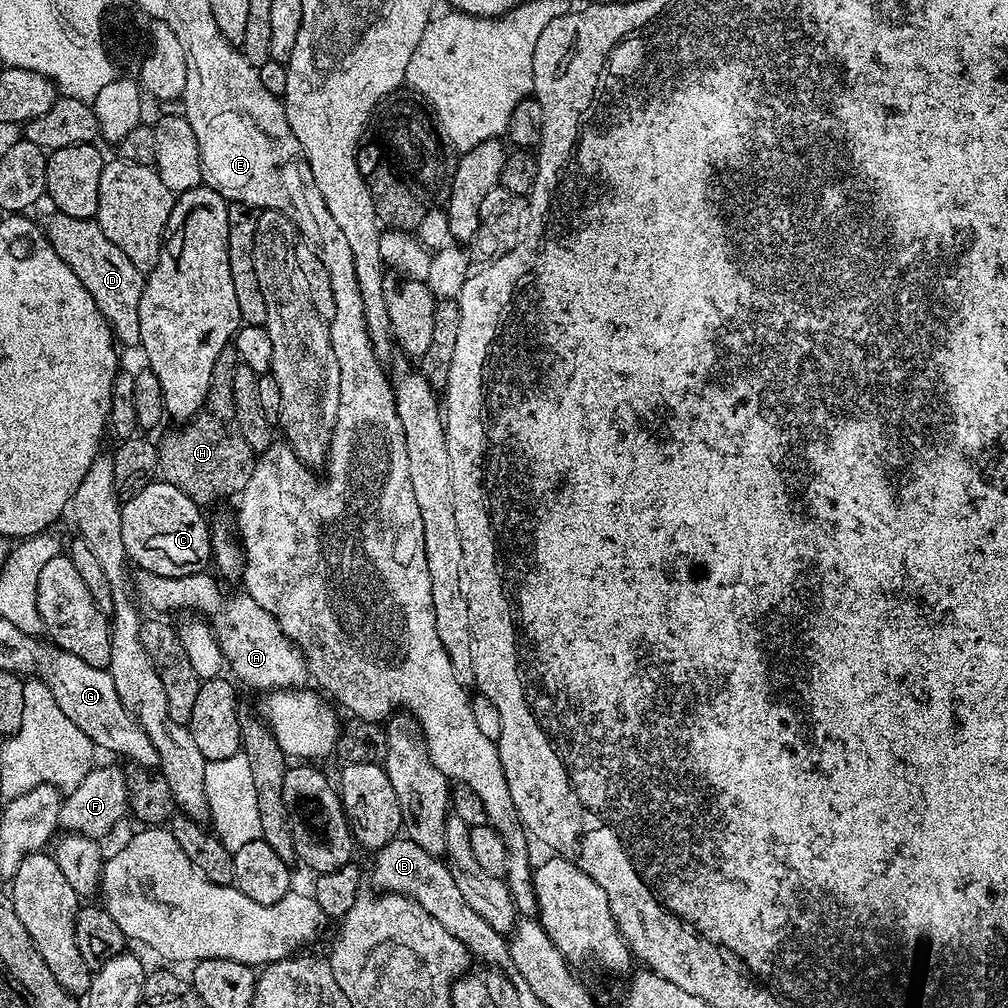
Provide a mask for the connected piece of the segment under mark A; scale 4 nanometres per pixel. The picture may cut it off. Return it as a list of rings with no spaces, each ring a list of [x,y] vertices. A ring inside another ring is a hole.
[[[208,570],[182,578],[141,571],[137,571],[134,576],[134,592],[145,609],[153,608],[156,611],[153,613],[168,614],[164,612],[180,612],[185,608],[188,611],[185,613],[199,614],[211,624],[227,667],[230,672],[232,668],[231,675],[241,685],[249,684],[252,688],[260,688],[259,690],[305,687],[310,680],[308,661],[297,650],[292,640],[286,638],[282,626],[278,626],[276,619],[266,614],[266,610],[262,610],[262,606],[258,606],[258,602],[254,602],[254,598],[250,598],[247,592],[237,590],[231,596],[230,593],[224,592],[223,586],[225,587]]]

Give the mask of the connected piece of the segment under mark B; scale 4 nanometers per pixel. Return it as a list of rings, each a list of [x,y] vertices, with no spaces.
[[[407,838],[390,841],[386,846],[382,846],[375,856],[372,880],[380,892],[403,892],[404,895],[417,900],[431,916],[442,922],[442,926],[446,926],[450,934],[454,934],[467,946],[477,961],[485,960],[486,963],[492,964],[488,966],[511,965],[512,959],[506,936],[494,930],[494,927],[462,898],[447,863],[440,856],[430,854],[422,846],[418,846],[418,842]]]

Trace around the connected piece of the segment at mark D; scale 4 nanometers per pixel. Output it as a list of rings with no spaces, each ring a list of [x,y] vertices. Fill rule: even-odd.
[[[53,211],[51,215],[46,223],[46,231],[50,246],[54,246],[58,258],[62,258],[62,262],[66,262],[66,266],[78,274],[78,282],[86,286],[98,310],[102,310],[112,328],[113,337],[121,345],[139,345],[138,306],[142,302],[145,273],[140,272],[138,266],[134,266],[134,262],[130,262],[130,258],[126,258],[126,254],[122,254],[122,250],[118,250],[110,238],[106,238],[106,234],[102,234],[95,219],[70,218],[58,211]]]

